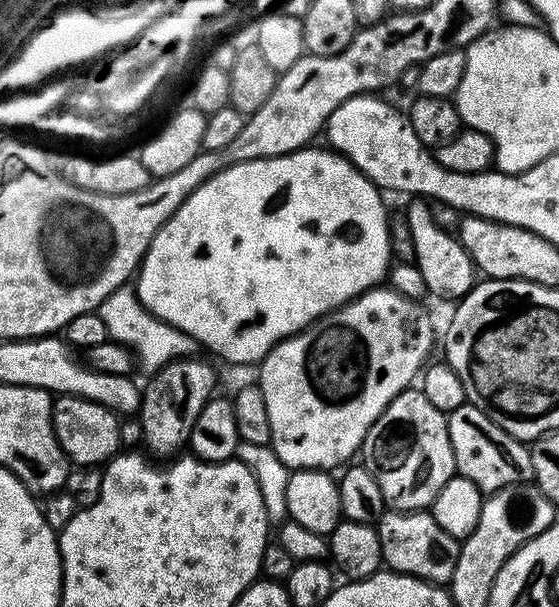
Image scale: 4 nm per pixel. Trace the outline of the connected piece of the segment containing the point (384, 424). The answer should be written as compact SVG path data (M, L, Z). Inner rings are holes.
M423 390L400 392L366 434L362 466L374 474L389 509L419 512L431 509L439 492L457 475L448 417L426 402Z

